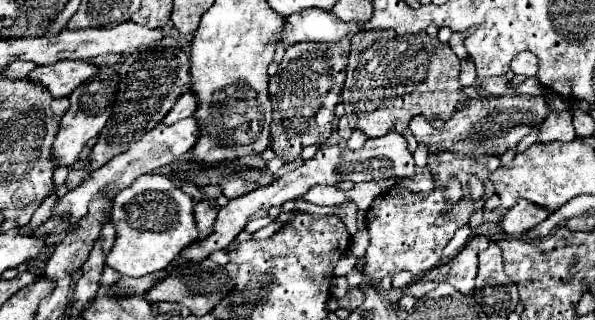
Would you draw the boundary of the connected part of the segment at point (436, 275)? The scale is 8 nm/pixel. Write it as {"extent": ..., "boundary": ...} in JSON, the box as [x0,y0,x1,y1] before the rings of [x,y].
{"extent":[406,235,490,297],"boundary":[[[476,235],[474,239],[470,239],[468,245],[464,245],[464,249],[454,259],[426,271],[420,279],[416,279],[414,293],[412,293],[412,285],[410,285],[410,293],[406,289],[406,295],[420,297],[420,287],[430,291],[430,289],[436,289],[436,285],[442,281],[450,283],[456,291],[460,291],[464,295],[472,295],[476,291],[474,279],[478,273],[478,253],[484,251],[488,245],[490,245],[490,237]]]}

